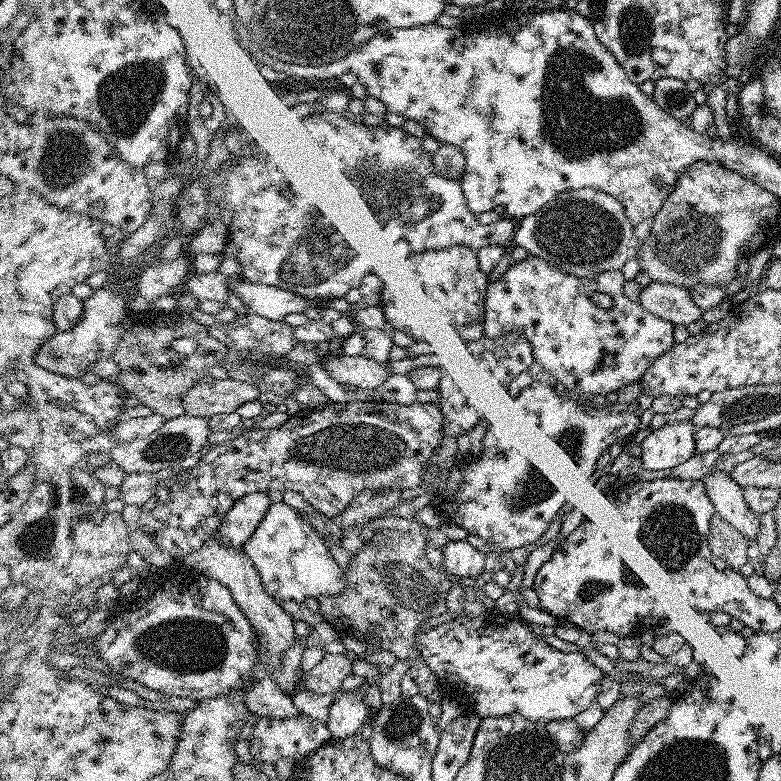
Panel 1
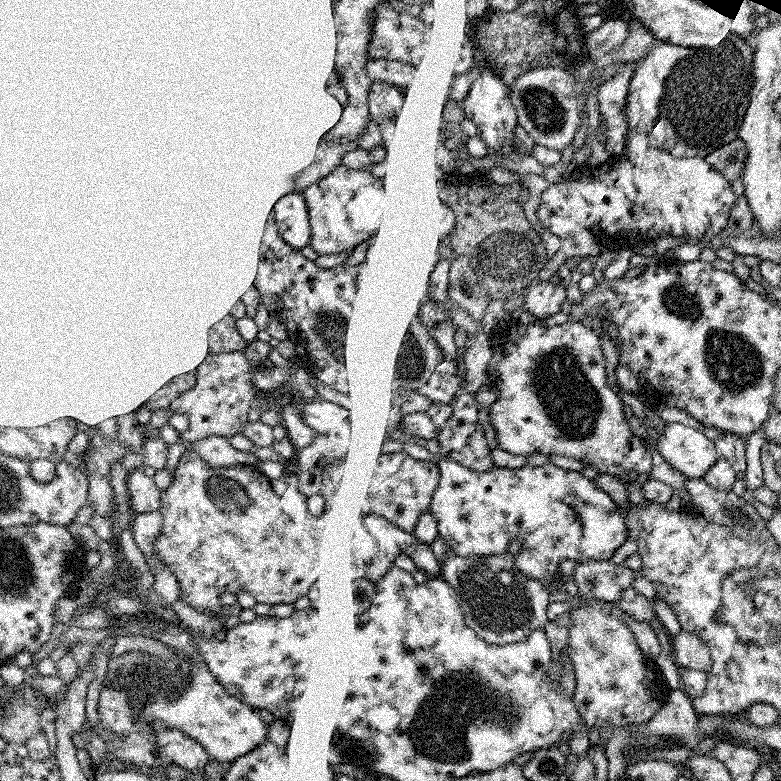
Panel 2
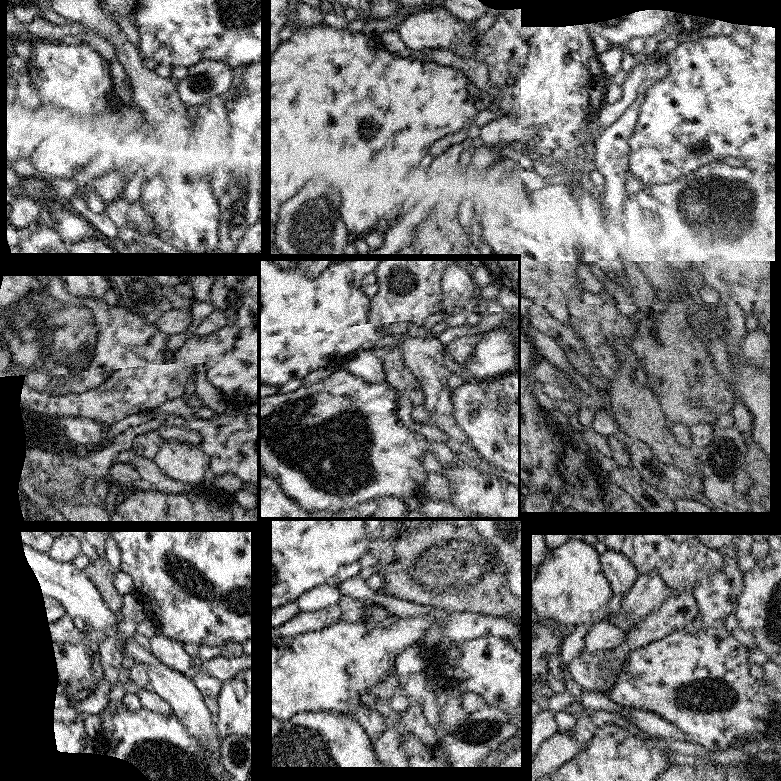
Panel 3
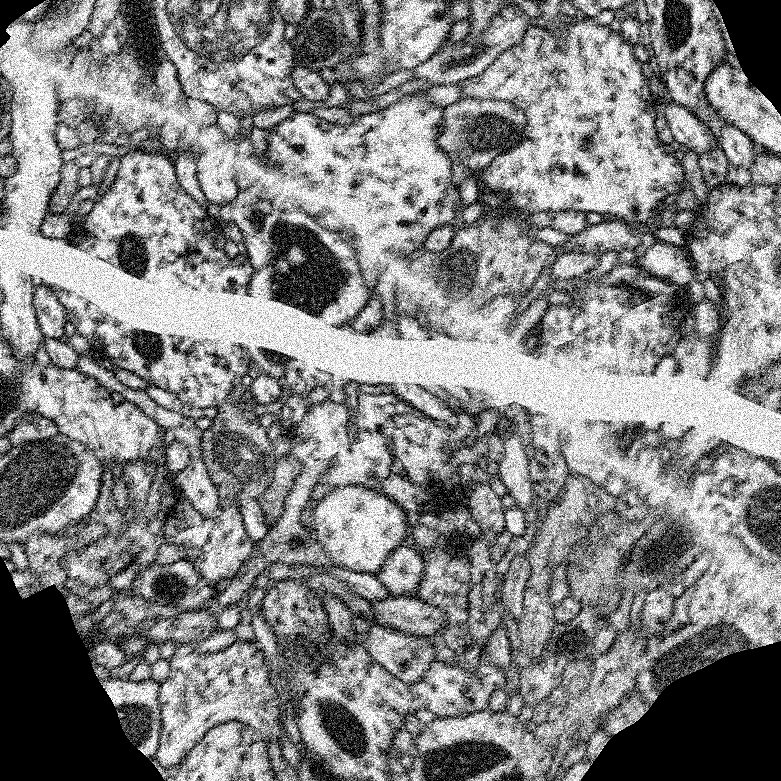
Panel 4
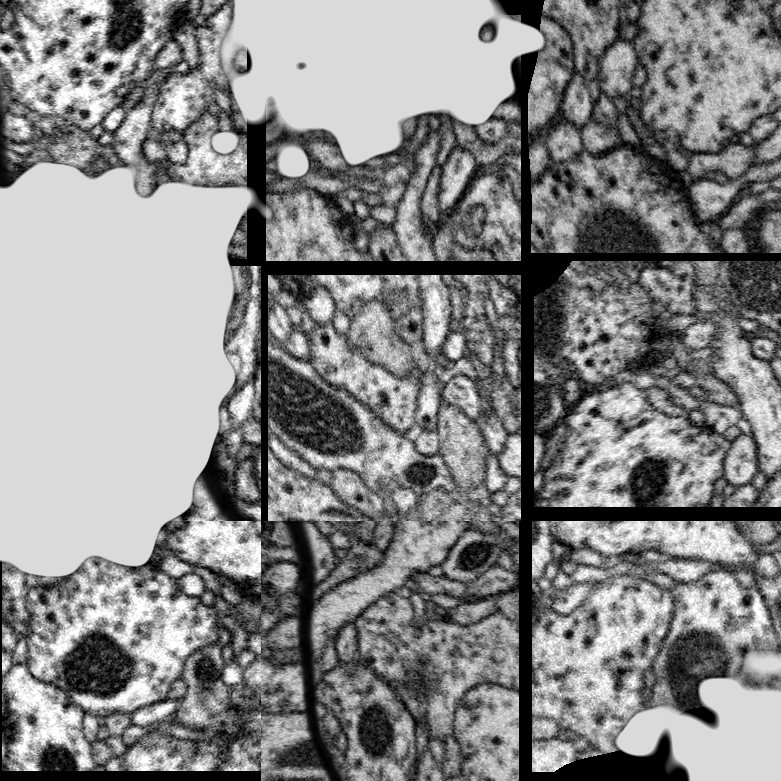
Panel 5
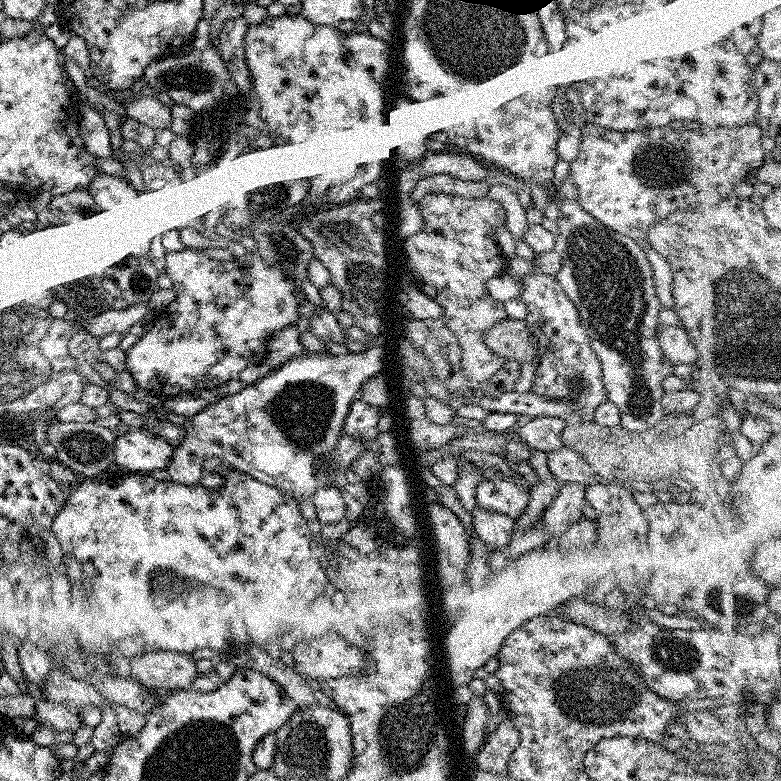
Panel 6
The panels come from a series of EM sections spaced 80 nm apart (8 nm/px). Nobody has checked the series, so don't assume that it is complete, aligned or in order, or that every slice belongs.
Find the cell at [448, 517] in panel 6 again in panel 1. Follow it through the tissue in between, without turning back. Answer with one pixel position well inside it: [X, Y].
[289, 556]

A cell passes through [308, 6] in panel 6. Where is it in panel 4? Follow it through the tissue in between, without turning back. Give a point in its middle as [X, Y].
[687, 129]

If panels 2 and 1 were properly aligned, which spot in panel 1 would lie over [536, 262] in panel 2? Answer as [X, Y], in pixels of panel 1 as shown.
[442, 597]

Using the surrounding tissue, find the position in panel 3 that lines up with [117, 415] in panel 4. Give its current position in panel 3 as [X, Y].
[304, 657]

